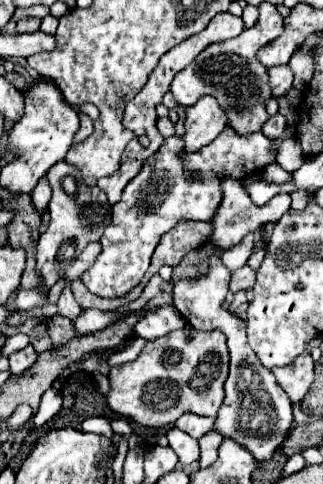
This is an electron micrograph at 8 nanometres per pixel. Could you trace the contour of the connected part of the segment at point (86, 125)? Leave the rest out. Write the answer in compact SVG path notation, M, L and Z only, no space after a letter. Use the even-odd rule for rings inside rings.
M79 113L79 123L81 123L81 127L79 127L79 133L75 133L75 143L83 141L85 137L89 137L93 133L93 121L85 113Z

